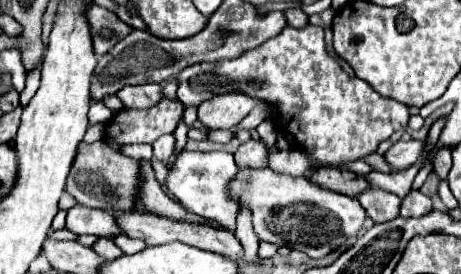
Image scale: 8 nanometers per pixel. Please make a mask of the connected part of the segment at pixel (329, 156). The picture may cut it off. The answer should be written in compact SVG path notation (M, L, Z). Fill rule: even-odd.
M307 24L303 28L291 28L287 26L281 34L275 38L263 42L263 46L257 46L255 50L247 50L247 54L241 54L235 60L221 62L199 62L195 66L189 66L181 72L177 98L185 106L199 106L201 102L225 94L225 92L241 92L251 98L259 98L271 106L277 108L277 130L283 134L289 134L295 142L295 148L301 148L301 152L313 162L313 168L323 166L335 166L341 168L341 164L355 162L359 158L365 158L377 150L377 146L387 140L395 130L407 128L409 122L409 108L399 104L397 100L383 98L377 94L367 82L349 76L337 58L333 58L323 42L323 28Z

